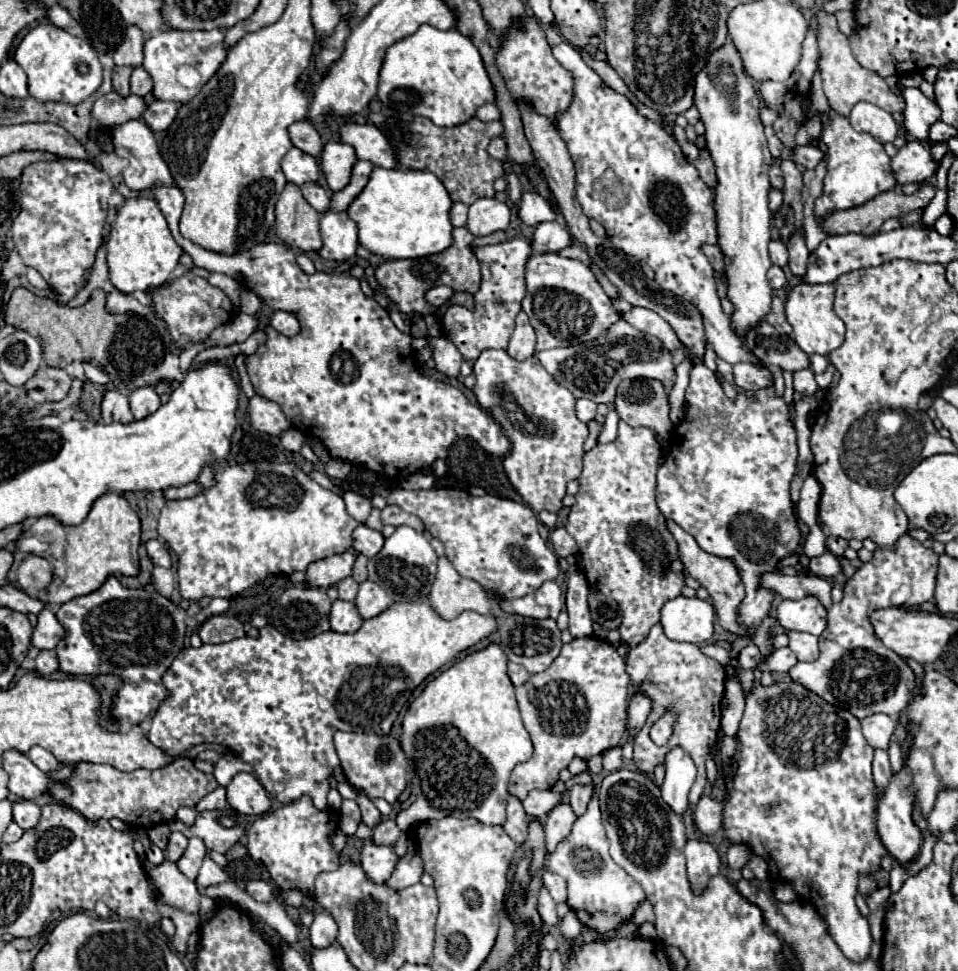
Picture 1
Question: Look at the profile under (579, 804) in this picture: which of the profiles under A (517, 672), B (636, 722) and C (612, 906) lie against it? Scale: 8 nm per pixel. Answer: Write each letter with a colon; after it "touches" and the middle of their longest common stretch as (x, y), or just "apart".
A: apart
B: apart
C: touches (587, 805)

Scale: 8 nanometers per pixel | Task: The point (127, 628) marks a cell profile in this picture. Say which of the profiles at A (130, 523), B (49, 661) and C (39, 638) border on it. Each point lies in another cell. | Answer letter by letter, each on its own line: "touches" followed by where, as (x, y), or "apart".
A: touches (87, 593)
B: touches (57, 658)
C: touches (60, 625)

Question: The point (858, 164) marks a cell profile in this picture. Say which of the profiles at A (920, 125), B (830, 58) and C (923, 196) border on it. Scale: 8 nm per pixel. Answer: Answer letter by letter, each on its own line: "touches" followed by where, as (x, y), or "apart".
A: apart
B: touches (840, 114)
C: touches (858, 205)

